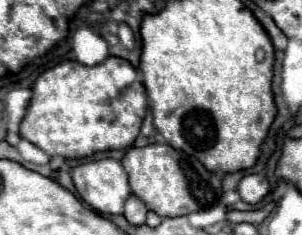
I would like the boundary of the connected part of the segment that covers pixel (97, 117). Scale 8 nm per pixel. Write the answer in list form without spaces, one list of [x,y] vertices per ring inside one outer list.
[[[107,57],[93,67],[85,67],[77,61],[63,61],[35,81],[19,135],[49,157],[61,155],[65,159],[85,159],[99,151],[129,149],[139,135],[145,113],[145,87],[129,61]]]

